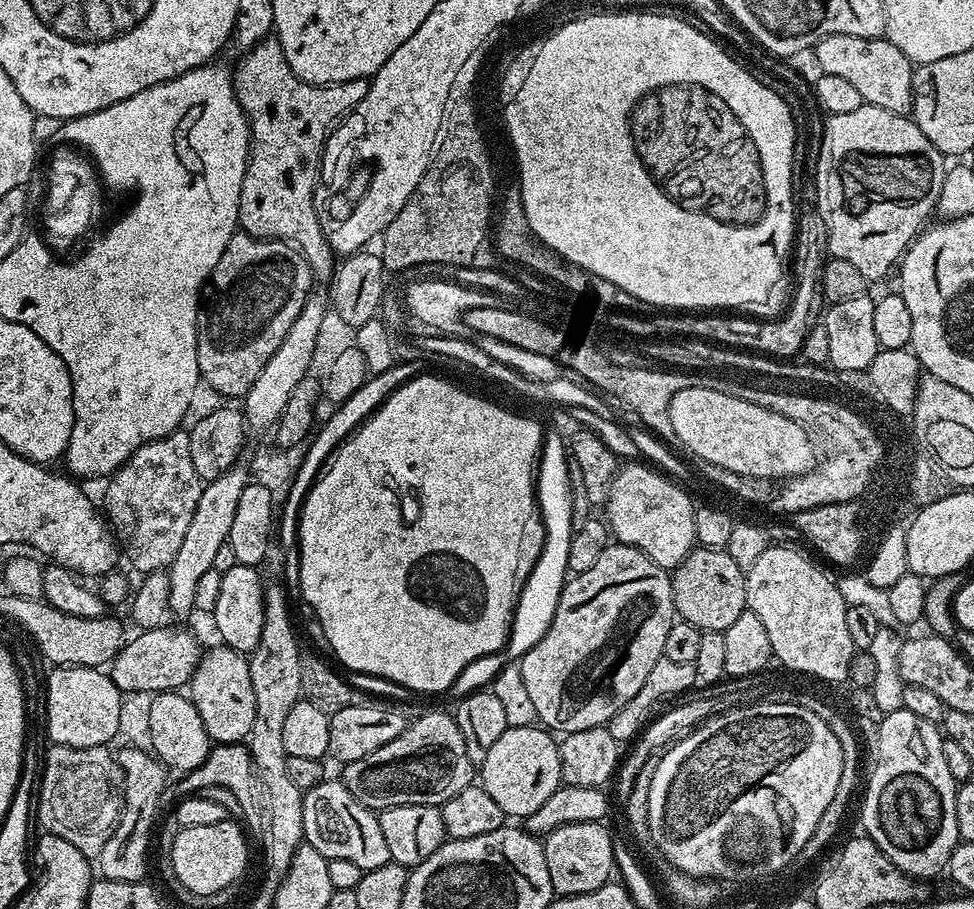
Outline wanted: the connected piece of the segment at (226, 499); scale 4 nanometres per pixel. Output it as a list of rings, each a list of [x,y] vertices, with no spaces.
[[[232,467],[229,472],[223,472],[218,478],[207,481],[201,487],[198,507],[194,509],[194,518],[190,518],[190,527],[186,530],[185,540],[182,541],[182,550],[178,550],[174,562],[166,569],[170,578],[168,610],[173,617],[193,615],[196,606],[194,590],[202,574],[206,574],[206,570],[213,567],[214,554],[218,554],[218,549],[228,543],[230,525],[234,523],[238,498],[250,483],[249,469],[240,467]]]

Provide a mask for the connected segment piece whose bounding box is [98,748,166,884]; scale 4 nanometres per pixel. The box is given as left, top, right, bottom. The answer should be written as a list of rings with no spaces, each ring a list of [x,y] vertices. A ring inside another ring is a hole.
[[[124,748],[115,753],[118,766],[124,772],[124,809],[122,818],[98,857],[98,872],[105,880],[141,883],[148,872],[148,839],[152,836],[152,823],[156,820],[156,803],[164,792],[166,769],[151,751]]]

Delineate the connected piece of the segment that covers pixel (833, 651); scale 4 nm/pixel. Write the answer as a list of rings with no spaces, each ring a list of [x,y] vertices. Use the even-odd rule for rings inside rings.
[[[776,546],[758,554],[744,577],[746,608],[758,614],[762,626],[766,626],[773,657],[781,660],[785,669],[808,669],[820,676],[839,679],[854,655],[846,626],[848,603],[842,598],[836,580],[828,577],[811,560],[813,557],[808,556],[796,548]]]

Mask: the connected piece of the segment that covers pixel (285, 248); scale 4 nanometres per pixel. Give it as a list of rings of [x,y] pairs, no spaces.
[[[243,230],[236,231],[226,250],[222,250],[218,266],[214,266],[208,277],[206,303],[196,317],[196,349],[201,381],[209,384],[220,396],[242,398],[246,395],[250,386],[254,386],[254,378],[262,374],[262,366],[274,358],[274,350],[282,346],[282,340],[290,334],[290,326],[294,326],[294,320],[302,314],[302,306],[313,291],[312,283],[312,267],[299,248],[286,240],[260,240]]]

